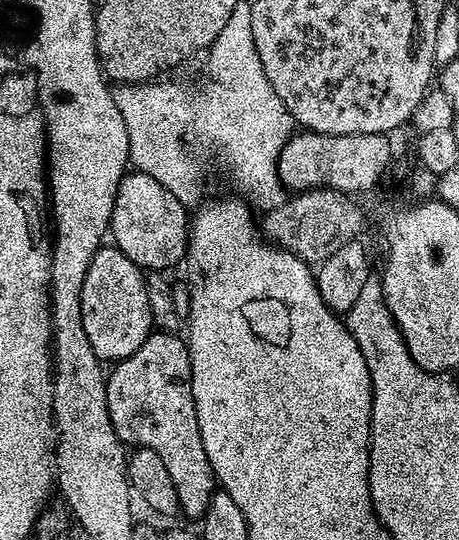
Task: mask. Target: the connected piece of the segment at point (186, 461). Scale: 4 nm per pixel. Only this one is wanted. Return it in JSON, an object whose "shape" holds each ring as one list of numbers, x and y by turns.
{"shape":[[173,332,150,333,139,352,131,352,108,371,107,412,122,444,146,446,163,459,179,496,180,513,197,520,215,492,215,479,195,416,189,348,184,337,177,337,181,336]]}

